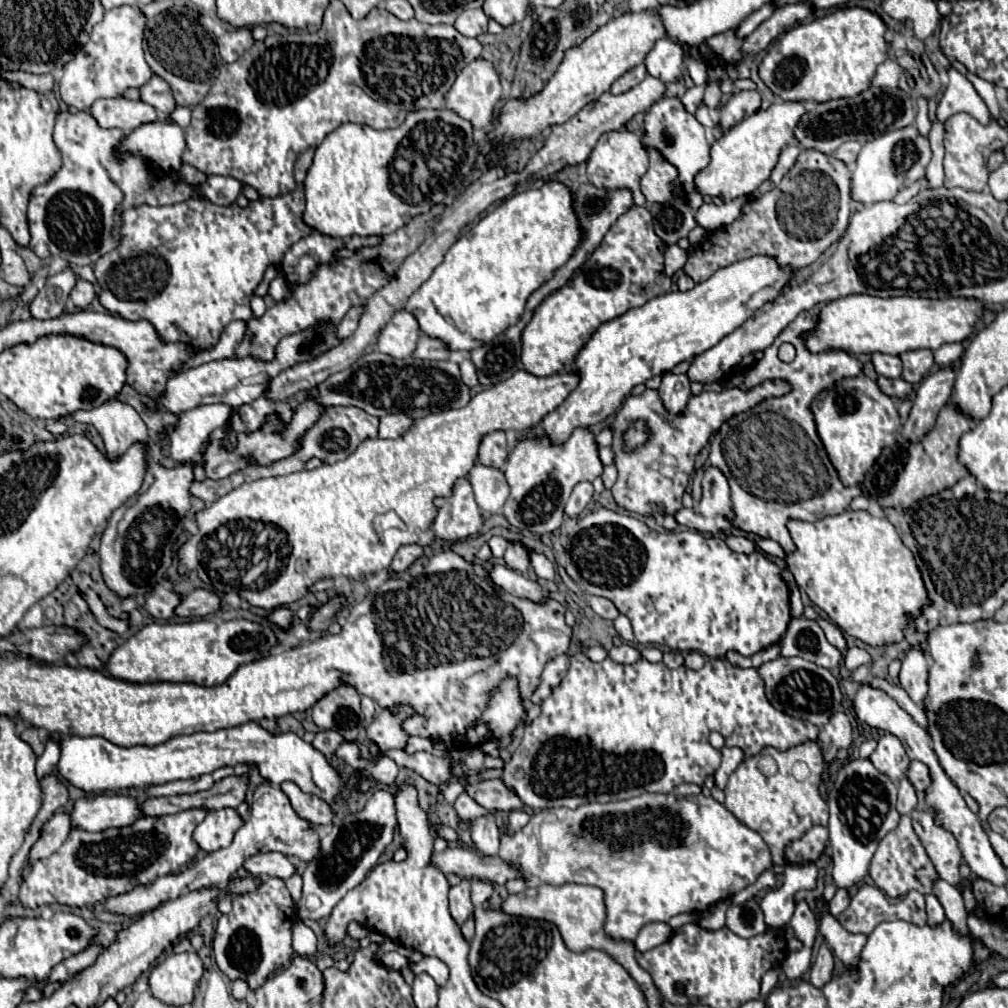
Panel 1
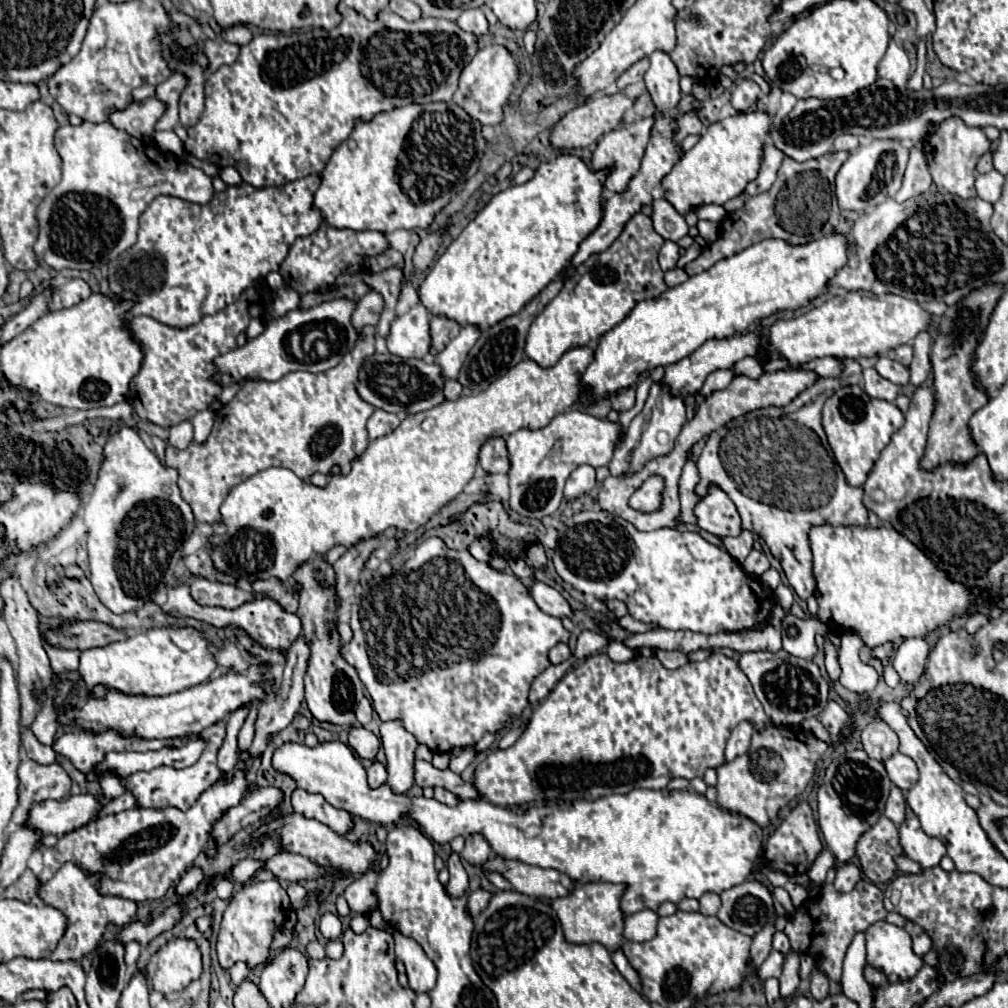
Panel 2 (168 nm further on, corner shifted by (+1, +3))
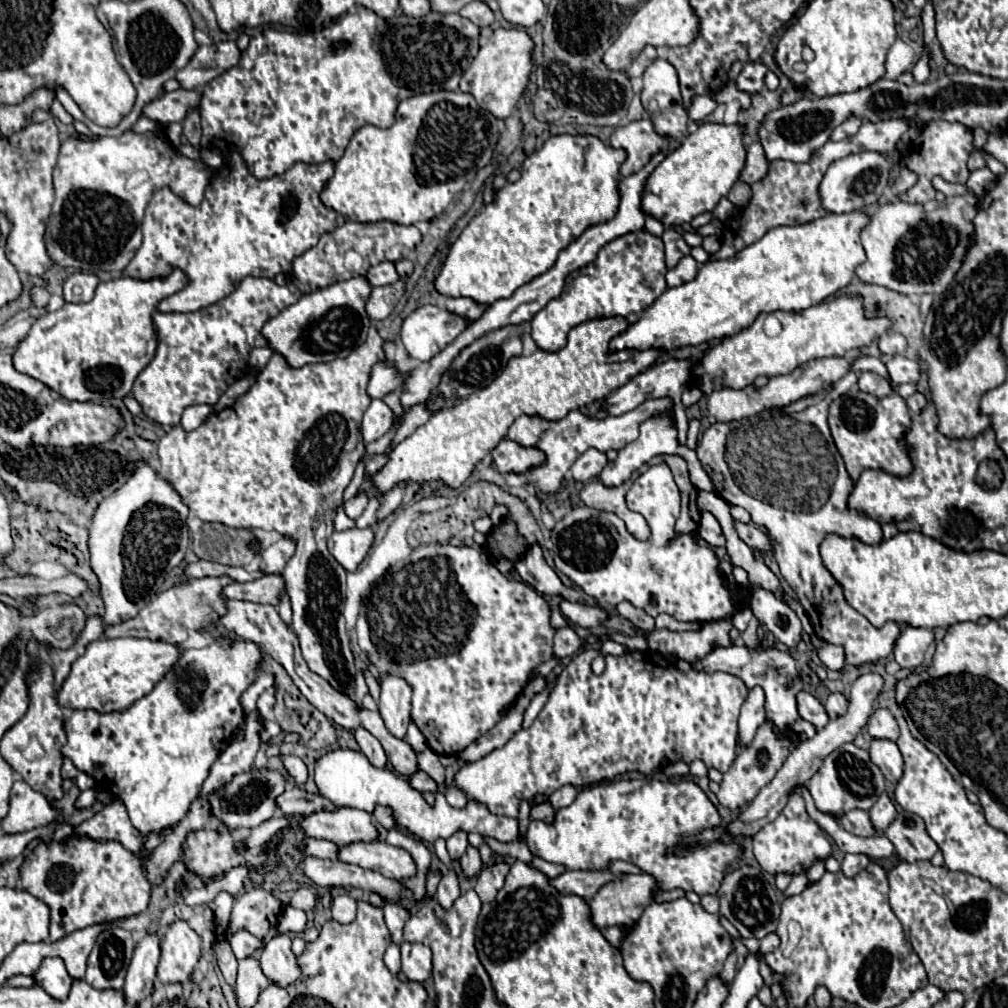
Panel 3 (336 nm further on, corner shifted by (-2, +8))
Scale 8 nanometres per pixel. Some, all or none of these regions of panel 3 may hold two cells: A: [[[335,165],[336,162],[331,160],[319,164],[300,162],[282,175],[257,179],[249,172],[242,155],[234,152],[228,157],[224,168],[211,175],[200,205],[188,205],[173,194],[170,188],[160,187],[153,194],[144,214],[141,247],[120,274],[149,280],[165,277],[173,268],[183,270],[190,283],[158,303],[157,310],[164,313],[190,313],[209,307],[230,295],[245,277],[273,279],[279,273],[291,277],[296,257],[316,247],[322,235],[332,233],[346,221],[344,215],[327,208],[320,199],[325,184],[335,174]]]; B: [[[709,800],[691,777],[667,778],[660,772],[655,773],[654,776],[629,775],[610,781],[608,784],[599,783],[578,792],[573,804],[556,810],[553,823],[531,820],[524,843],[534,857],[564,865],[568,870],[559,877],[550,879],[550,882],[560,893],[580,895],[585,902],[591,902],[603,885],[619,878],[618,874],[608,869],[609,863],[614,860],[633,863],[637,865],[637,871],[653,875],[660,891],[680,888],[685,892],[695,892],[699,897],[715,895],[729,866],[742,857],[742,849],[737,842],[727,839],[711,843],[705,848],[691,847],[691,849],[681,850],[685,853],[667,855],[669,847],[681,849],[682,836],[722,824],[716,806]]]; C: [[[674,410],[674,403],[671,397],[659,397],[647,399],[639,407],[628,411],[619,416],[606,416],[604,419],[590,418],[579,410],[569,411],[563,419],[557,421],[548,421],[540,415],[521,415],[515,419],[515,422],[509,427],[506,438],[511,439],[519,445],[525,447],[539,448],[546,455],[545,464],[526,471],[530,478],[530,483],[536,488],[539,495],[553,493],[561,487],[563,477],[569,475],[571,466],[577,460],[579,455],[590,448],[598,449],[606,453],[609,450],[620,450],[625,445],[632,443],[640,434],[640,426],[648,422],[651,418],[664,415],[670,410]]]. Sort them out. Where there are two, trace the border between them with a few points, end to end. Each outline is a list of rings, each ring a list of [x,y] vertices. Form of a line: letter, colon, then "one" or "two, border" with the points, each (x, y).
A: one
B: two, border (607, 868), (603, 870), (568, 870)
C: one

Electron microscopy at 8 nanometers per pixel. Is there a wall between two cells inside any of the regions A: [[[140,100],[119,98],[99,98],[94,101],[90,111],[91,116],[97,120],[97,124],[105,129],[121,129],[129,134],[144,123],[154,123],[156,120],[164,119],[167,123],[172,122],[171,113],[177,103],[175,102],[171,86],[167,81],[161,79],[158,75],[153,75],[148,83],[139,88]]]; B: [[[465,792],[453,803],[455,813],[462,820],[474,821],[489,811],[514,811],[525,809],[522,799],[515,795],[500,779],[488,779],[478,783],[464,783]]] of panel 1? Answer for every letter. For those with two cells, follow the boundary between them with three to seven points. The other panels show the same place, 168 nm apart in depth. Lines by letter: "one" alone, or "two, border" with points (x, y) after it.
A: two, border (139, 100), (150, 104), (162, 118)
B: two, border (465, 792), (476, 802), (487, 812)

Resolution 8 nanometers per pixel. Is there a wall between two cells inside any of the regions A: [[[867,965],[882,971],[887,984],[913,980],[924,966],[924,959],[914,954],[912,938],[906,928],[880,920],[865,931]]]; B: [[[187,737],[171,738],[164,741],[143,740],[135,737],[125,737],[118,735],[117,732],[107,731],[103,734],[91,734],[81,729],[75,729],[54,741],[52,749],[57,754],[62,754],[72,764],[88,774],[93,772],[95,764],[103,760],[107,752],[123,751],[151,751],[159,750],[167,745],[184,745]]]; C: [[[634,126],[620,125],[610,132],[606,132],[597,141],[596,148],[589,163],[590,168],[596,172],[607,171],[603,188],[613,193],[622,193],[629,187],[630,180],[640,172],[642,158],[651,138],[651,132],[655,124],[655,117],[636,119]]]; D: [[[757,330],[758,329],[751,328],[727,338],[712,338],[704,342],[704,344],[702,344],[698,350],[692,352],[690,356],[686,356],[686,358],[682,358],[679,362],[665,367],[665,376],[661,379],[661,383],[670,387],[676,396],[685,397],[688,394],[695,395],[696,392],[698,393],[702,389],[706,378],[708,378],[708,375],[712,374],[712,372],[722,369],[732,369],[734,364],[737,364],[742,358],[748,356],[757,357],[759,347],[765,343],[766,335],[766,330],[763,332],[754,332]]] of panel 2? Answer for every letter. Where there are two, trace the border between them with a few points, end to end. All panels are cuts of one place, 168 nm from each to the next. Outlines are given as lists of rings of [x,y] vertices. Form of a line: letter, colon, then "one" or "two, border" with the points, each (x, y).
A: one
B: one
C: one
D: one

